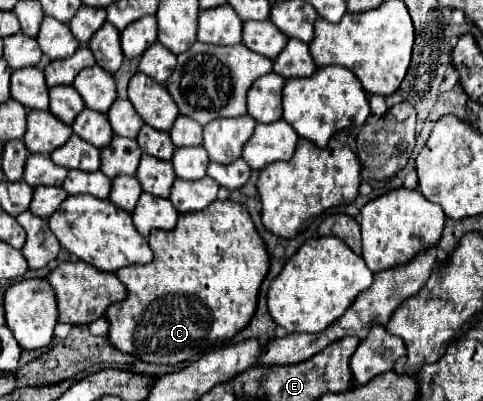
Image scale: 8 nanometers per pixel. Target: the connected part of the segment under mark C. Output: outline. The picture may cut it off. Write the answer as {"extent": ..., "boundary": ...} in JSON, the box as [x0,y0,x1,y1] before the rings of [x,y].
{"extent":[104,201,270,365],"boundary":[[[214,201],[208,209],[180,215],[172,233],[152,231],[148,235],[148,243],[154,251],[152,263],[124,267],[116,273],[126,285],[128,295],[124,301],[112,303],[104,313],[110,323],[108,341],[112,347],[134,355],[144,363],[178,365],[222,341],[232,339],[250,323],[270,261],[246,207],[234,201]]]}

